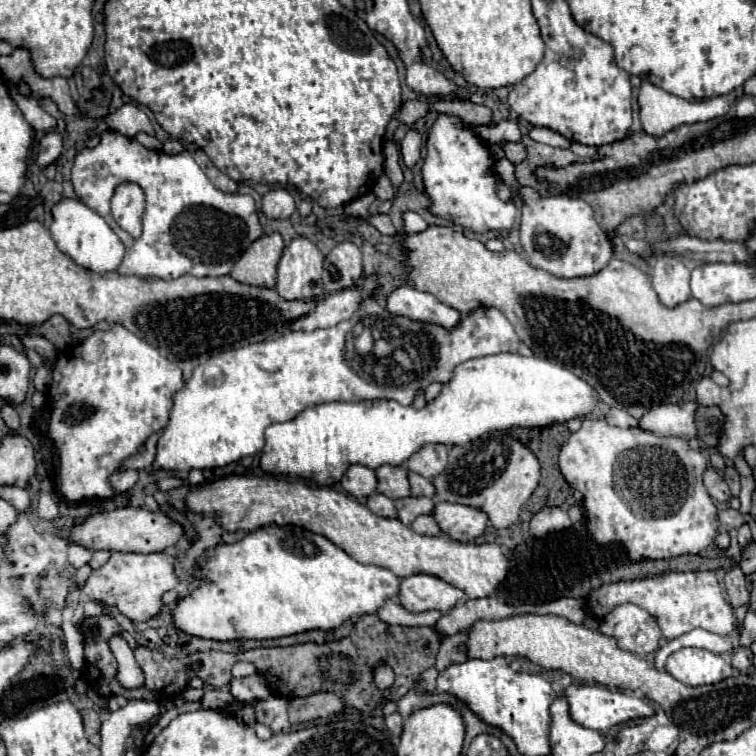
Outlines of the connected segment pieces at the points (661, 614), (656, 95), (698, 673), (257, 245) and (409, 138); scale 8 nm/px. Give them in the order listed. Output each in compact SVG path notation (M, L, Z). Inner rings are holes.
M669 572L645 580L605 584L589 596L587 610L595 618L605 618L605 614L609 614L615 606L631 602L641 606L643 610L647 608L647 612L657 618L659 628L667 640L679 638L693 628L703 628L707 632L725 636L737 628L737 620L731 604L725 602L721 590L723 586L717 582L717 576L713 572Z
M641 82L637 102L639 102L639 114L641 114L643 130L647 134L651 134L651 136L661 136L661 134L667 134L669 130L673 130L673 128L677 128L681 124L707 122L711 118L727 114L731 104L735 102L735 94L731 92L731 94L715 96L715 98L707 98L707 100L685 100L685 98L679 98L675 94L669 94L665 90L661 90L659 86L655 86L651 82Z
M681 648L673 652L667 658L665 670L687 686L717 684L735 672L723 656L699 648Z
M277 232L263 234L239 258L239 262L231 270L231 276L243 284L275 288L277 264L281 260L283 248L285 248L285 242L283 242L281 234L277 234Z
M409 130L405 138L401 140L401 154L403 160L409 168L415 166L415 162L421 158L421 148L423 148L423 136L419 130Z

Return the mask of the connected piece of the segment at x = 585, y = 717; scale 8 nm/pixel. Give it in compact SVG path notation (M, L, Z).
M569 684L563 690L563 696L569 702L569 716L573 718L573 722L577 722L585 728L597 730L597 732L607 732L615 724L653 714L653 706L649 702L645 702L643 698L629 696L623 692L613 692L601 684Z

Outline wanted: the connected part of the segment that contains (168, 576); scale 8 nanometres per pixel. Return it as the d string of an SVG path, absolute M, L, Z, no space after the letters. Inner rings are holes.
M113 552L107 564L103 564L97 570L91 570L89 578L85 580L83 594L89 600L115 606L129 620L145 622L145 620L149 620L161 612L163 592L173 590L179 584L177 576L173 572L173 560L175 558L167 552L153 552L153 554Z

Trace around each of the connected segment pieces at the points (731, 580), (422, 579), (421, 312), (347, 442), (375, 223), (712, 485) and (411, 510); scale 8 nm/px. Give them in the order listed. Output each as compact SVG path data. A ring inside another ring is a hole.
M733 566L731 570L727 570L723 584L725 584L725 592L729 596L729 602L735 608L741 604L749 604L749 590L745 586L745 574L741 572L739 566Z
M415 574L401 580L399 602L413 614L427 610L449 612L459 598L463 598L463 592L437 576Z
M409 284L395 288L387 296L387 310L391 314L407 316L411 320L421 320L429 324L439 324L443 328L453 328L461 320L461 312L441 304L431 294L415 290Z
M493 354L493 356L481 356L481 358L473 358L473 360L467 360L463 364L459 364L455 368L455 374L453 374L453 380L449 380L447 384L443 384L443 390L441 394L429 402L423 410L415 410L413 406L403 406L395 400L371 400L371 402L355 402L355 404L347 404L347 402L329 402L329 404L319 404L319 406L313 406L313 408L307 408L303 410L295 420L291 422L283 422L283 424L271 424L267 430L265 430L265 448L261 452L261 460L259 460L259 466L263 472L267 474L285 474L285 476L299 476L303 480L311 480L319 486L333 486L341 480L341 476L345 474L345 470L351 466L351 464L363 464L363 466L369 466L369 468L379 468L383 464L391 464L391 466L401 466L411 454L415 454L423 444L445 444L445 446L465 446L467 442L483 436L485 432L491 432L491 430L507 430L507 428L513 428L513 426L521 426L521 428L547 428L547 426L553 426L553 424L563 424L571 418L583 418L587 416L589 412L595 410L595 404L597 404L597 392L593 390L593 386L589 386L583 378L577 378L573 372L565 370L563 366L557 366L553 362L547 362L547 360L541 360L537 356L521 356L521 354Z
M369 214L367 218L365 218L365 222L367 224L371 224L373 228L377 228L381 234L385 234L385 236L397 236L397 230L395 230L395 226L391 224L391 218L387 216L387 214Z
M707 468L707 470L705 470L705 474L703 474L703 482L705 482L707 492L709 492L717 502L727 502L727 500L731 498L727 482L725 482L723 476L721 476L719 472L715 472L713 468Z
M409 496L409 498L399 498L395 500L395 506L397 506L397 518L399 522L405 522L407 526L421 514L431 514L433 508L435 508L435 502L431 498L415 498L415 496Z

